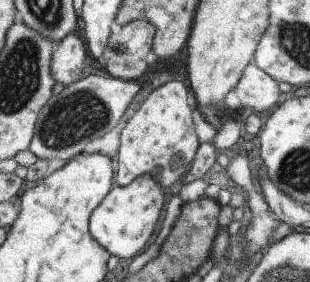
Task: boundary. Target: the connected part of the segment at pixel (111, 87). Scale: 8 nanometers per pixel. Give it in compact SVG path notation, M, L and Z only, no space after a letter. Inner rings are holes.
M86 75L76 83L70 83L58 95L52 95L38 113L38 125L34 125L34 137L30 141L30 153L44 161L66 161L80 155L92 145L92 141L104 137L118 125L138 91L140 85L136 81L120 81L108 75Z

